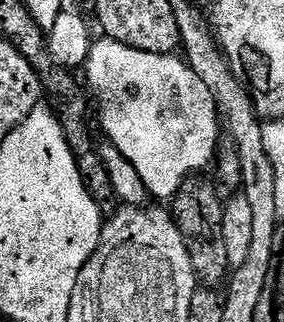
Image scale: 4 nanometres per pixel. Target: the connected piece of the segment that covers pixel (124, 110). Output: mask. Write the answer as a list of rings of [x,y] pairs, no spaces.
[[[103,37],[102,39],[96,40],[94,44],[92,44],[91,53],[89,56],[87,56],[87,64],[85,66],[85,72],[87,72],[87,81],[88,81],[88,82],[86,81],[86,84],[89,86],[89,89],[90,89],[89,84],[91,84],[92,90],[90,89],[90,92],[93,94],[93,97],[94,97],[93,92],[95,92],[95,97],[97,100],[99,100],[99,117],[101,120],[103,120],[104,131],[107,132],[106,140],[110,142],[110,144],[115,145],[117,151],[121,151],[121,155],[123,155],[125,159],[127,159],[129,163],[131,163],[133,167],[136,168],[138,175],[141,177],[141,183],[144,184],[144,187],[147,189],[148,194],[150,194],[152,198],[160,197],[161,200],[165,201],[163,203],[170,202],[172,198],[175,198],[175,196],[177,196],[177,194],[179,193],[179,189],[187,180],[194,178],[196,175],[199,175],[199,172],[201,172],[202,169],[205,168],[207,164],[210,163],[211,165],[212,162],[216,160],[217,150],[219,148],[219,142],[221,140],[221,122],[219,119],[219,112],[217,111],[217,107],[213,103],[213,95],[209,95],[209,87],[205,87],[205,82],[203,82],[203,80],[201,80],[201,78],[197,75],[197,71],[193,71],[191,69],[191,66],[187,64],[186,60],[179,58],[178,61],[177,58],[178,56],[168,55],[165,53],[146,53],[145,51],[141,51],[140,49],[134,49],[133,47],[129,47],[128,45],[124,44],[123,41],[115,41],[114,39],[112,39],[112,37]]]

